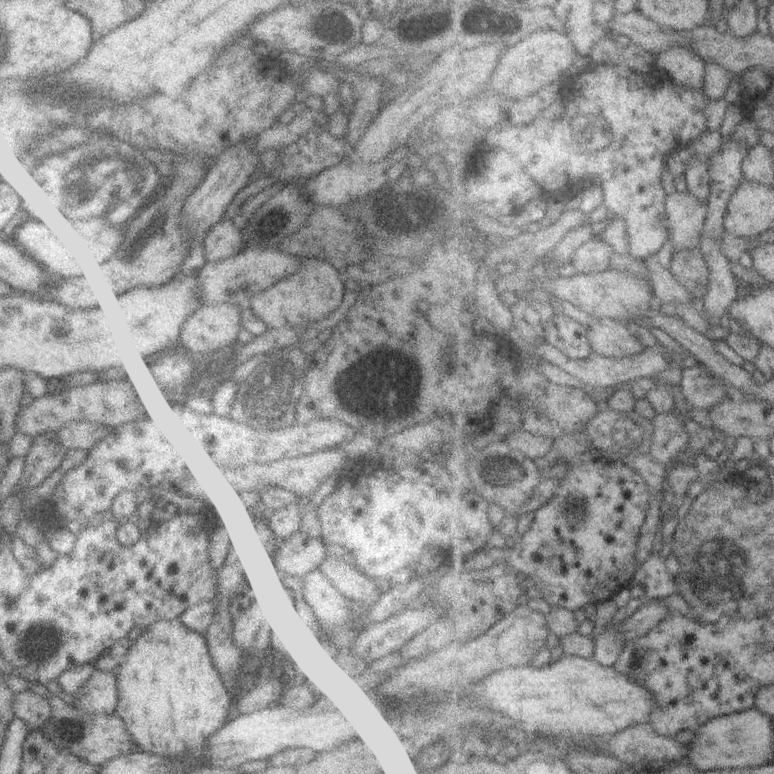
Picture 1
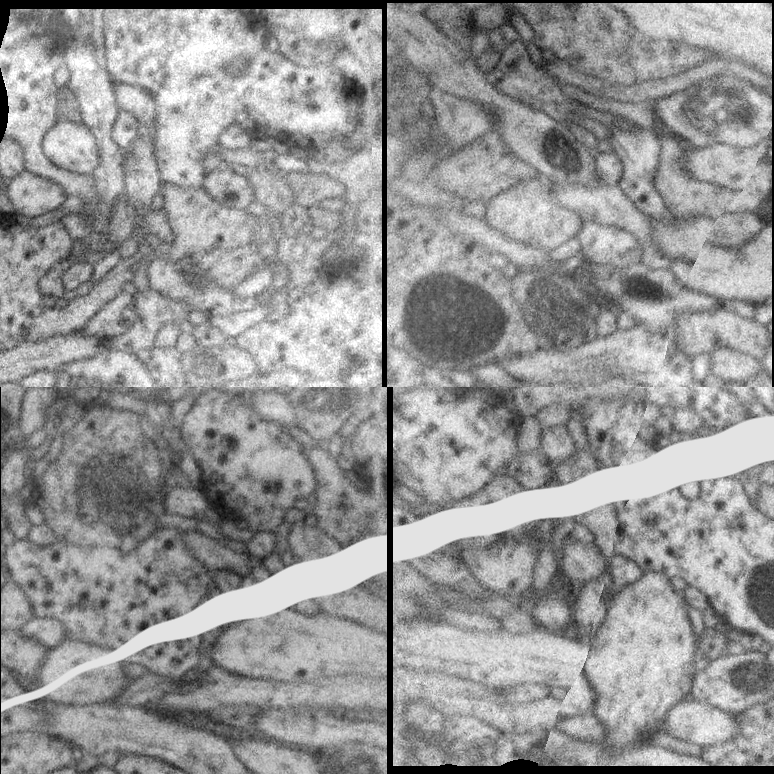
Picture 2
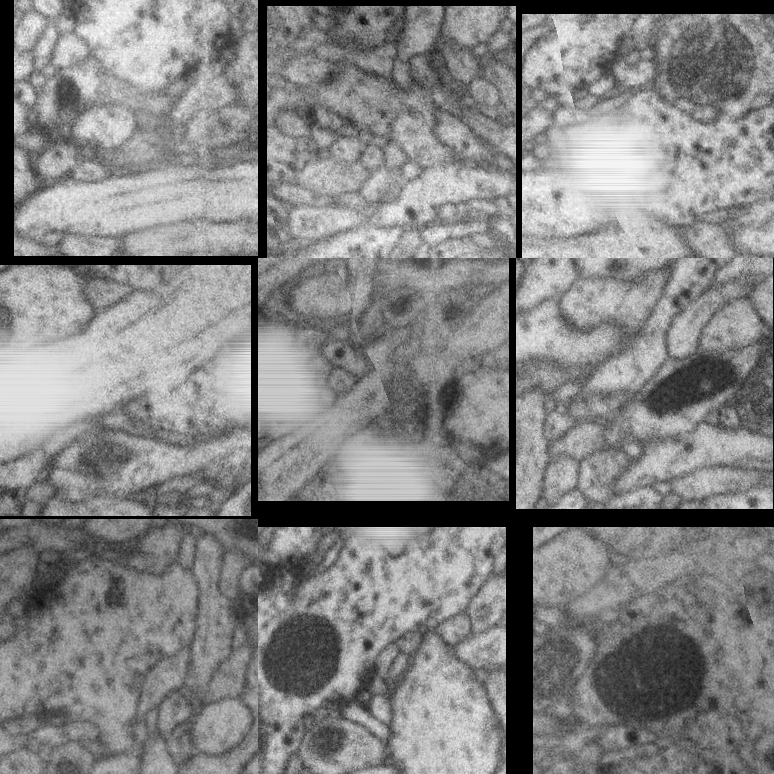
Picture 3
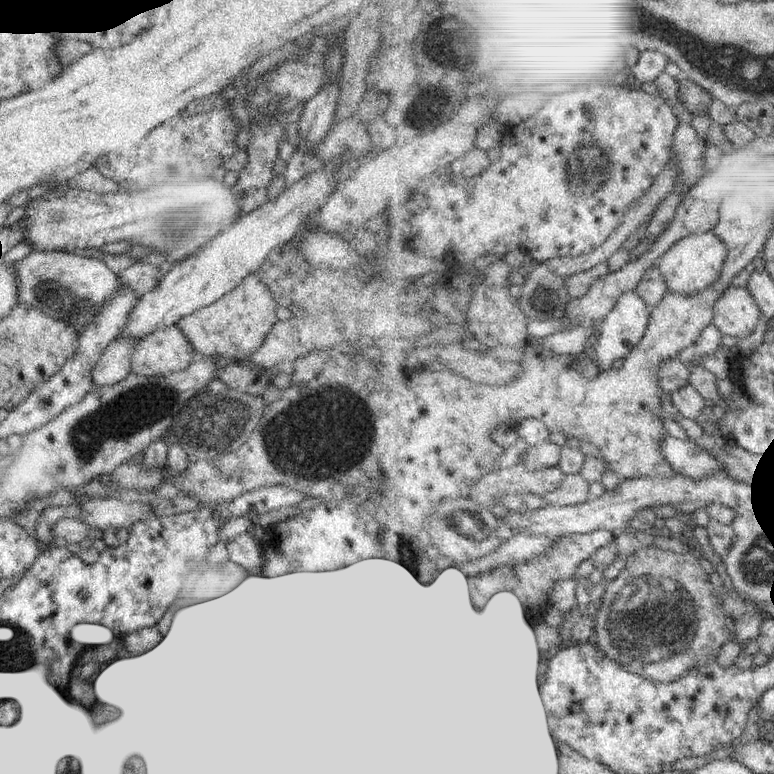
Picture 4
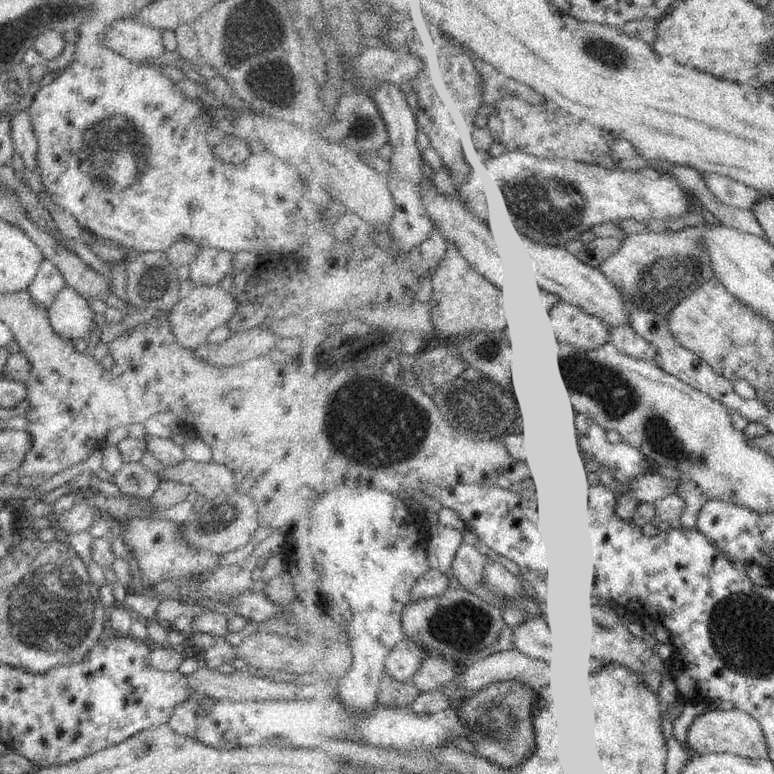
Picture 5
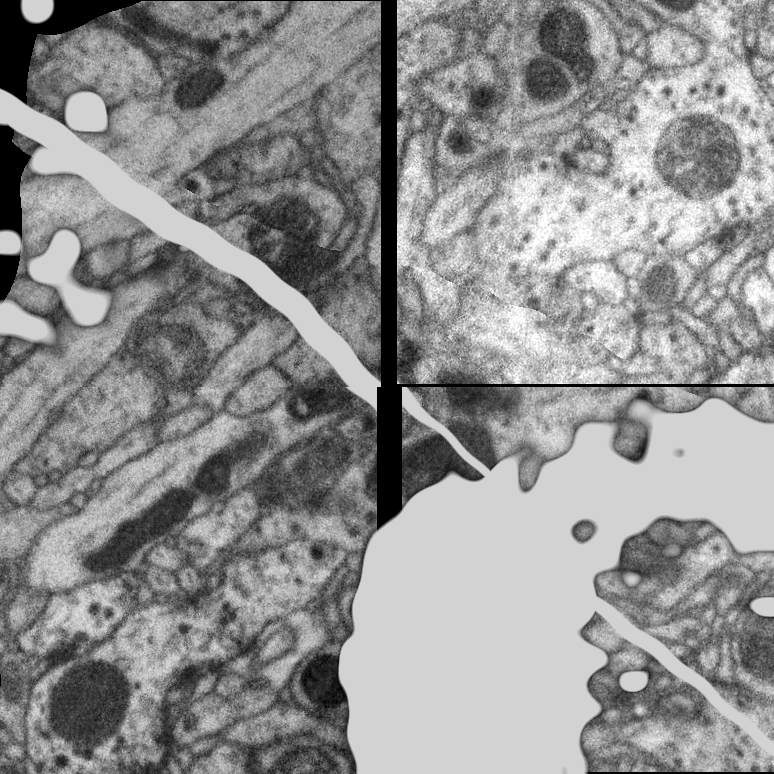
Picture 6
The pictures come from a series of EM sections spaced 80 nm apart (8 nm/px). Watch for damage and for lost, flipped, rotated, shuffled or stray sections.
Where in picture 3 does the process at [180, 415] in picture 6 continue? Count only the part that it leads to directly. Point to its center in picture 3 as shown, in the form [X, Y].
[683, 336]

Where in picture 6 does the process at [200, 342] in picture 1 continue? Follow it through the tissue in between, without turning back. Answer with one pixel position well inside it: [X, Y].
[261, 388]

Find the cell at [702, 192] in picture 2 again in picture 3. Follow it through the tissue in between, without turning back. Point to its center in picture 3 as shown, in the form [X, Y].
[589, 301]

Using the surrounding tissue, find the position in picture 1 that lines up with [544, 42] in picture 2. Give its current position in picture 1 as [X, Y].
[290, 110]

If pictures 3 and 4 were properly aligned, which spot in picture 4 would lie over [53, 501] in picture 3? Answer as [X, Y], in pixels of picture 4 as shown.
[7, 257]

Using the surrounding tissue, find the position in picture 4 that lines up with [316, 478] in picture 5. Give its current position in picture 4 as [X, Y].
[375, 490]

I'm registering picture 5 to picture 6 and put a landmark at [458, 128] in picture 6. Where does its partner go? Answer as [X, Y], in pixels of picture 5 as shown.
[363, 113]

